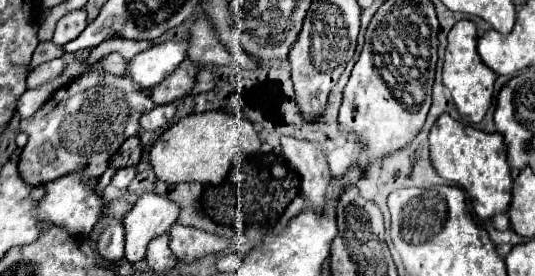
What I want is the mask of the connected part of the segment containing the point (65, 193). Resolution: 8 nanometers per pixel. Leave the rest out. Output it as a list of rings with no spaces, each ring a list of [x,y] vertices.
[[[75,174],[75,176],[63,176],[63,178],[53,180],[51,184],[45,186],[45,196],[37,204],[37,210],[39,210],[39,216],[37,218],[43,224],[61,226],[67,232],[71,232],[73,236],[75,234],[87,236],[93,230],[93,226],[97,224],[103,208],[105,208],[105,200],[93,190],[93,182],[83,184],[81,176]]]

